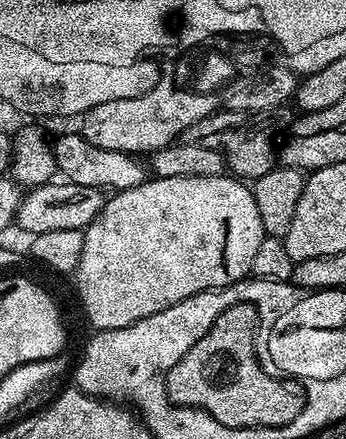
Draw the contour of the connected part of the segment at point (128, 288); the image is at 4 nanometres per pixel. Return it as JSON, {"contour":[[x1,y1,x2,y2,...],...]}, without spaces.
{"contour":[[231,175,215,176,214,178,148,178,145,184,136,182,130,189,113,191,105,199,104,209,83,229,84,245,82,258,78,262,74,273,76,288,80,291,80,304,88,315,93,329,121,328,130,326,134,322,142,322,142,318,150,318,150,314,158,314,158,310,166,310,166,306,174,306,174,302,182,302,199,292,211,292,214,288,228,288,232,284,241,283,252,271,254,254,258,246,262,246,265,233,261,215,258,214,254,192,243,179,233,178]]}

